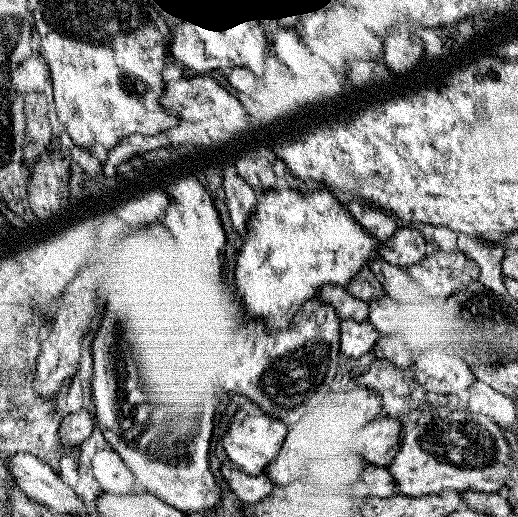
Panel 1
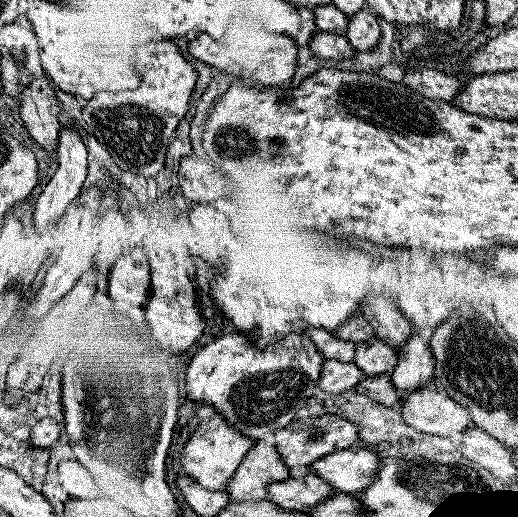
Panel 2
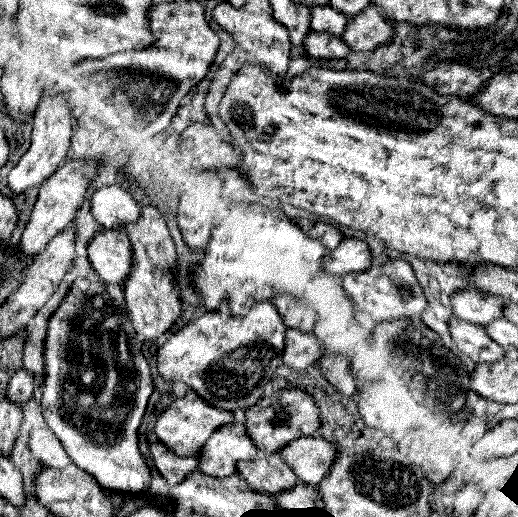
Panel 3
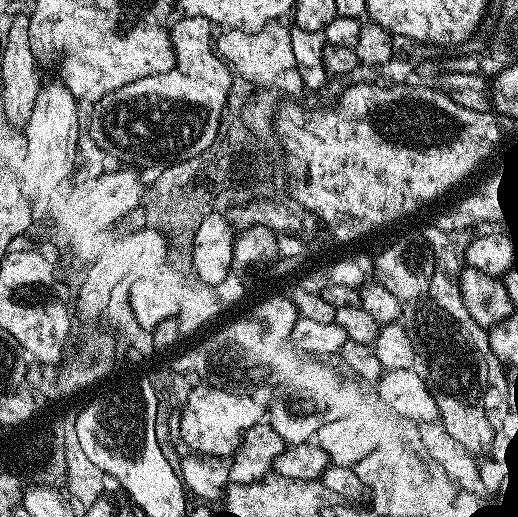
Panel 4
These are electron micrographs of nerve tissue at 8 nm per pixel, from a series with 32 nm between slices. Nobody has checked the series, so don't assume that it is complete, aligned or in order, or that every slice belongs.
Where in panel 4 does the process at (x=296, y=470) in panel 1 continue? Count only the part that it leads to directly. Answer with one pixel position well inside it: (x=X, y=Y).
(x=253, y=461)

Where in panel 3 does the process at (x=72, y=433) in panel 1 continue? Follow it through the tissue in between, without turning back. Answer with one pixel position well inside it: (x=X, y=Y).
(x=22, y=387)

